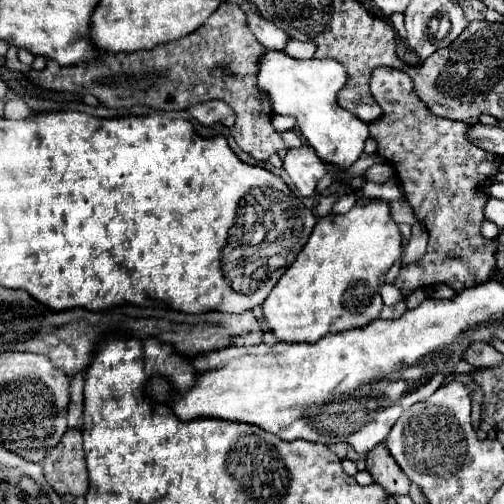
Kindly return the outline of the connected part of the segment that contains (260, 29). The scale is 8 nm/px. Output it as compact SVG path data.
M255 14L247 16L247 22L249 22L249 28L251 28L251 32L255 34L255 38L257 38L265 48L269 48L269 50L279 50L279 52L285 50L285 46L287 46L287 42L289 42L289 36L287 36L281 28L273 26L269 20L265 20L265 18L261 18L261 16L255 16Z

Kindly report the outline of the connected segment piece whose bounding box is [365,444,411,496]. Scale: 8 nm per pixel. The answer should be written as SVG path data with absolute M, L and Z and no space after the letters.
M383 444L375 446L365 458L367 462L367 472L371 474L373 482L383 486L389 494L403 494L409 492L409 478L399 470L397 462L391 458L387 448Z

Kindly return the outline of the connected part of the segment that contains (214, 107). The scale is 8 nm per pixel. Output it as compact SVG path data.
M209 100L195 104L187 110L201 126L213 126L213 124L223 124L223 126L233 126L235 124L235 114L233 110L221 102L221 100Z

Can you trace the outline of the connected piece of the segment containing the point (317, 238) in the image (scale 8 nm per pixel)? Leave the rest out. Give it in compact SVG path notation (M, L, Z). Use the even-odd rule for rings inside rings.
M375 200L371 204L365 204L365 206L353 206L347 214L343 216L325 216L323 220L317 222L319 226L315 226L313 234L309 236L307 244L303 246L303 250L299 252L299 256L295 258L295 262L287 268L287 272L279 278L279 282L273 286L271 294L267 296L267 302L263 302L263 318L265 322L269 324L271 332L281 340L281 342L317 342L319 338L323 338L325 334L331 334L331 332L343 332L343 330L349 330L349 328L363 328L367 326L367 322L379 318L379 312L383 308L383 302L381 302L381 286L385 284L385 274L387 270L395 264L395 260L401 258L403 250L401 250L401 232L397 228L397 224L391 220L389 216L389 206L387 202L381 202L381 200Z

